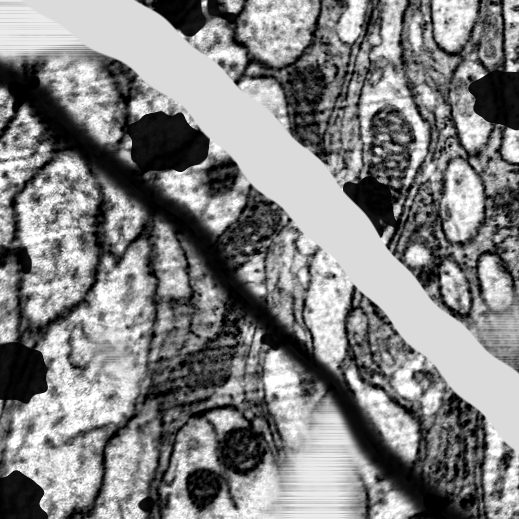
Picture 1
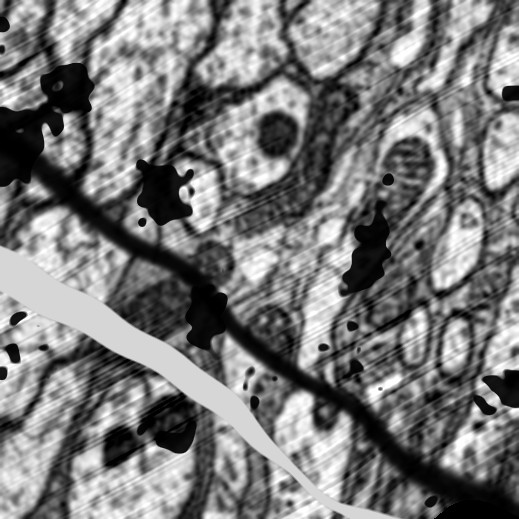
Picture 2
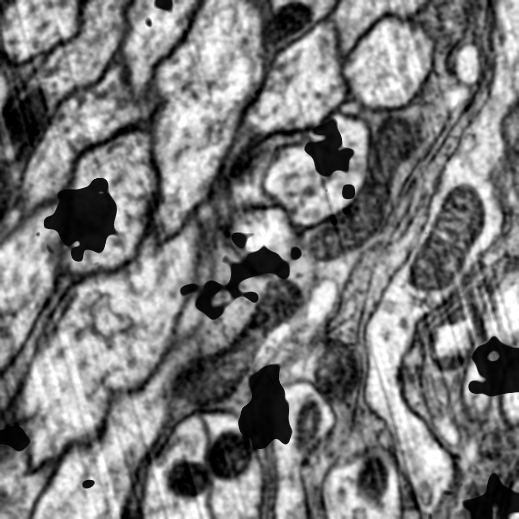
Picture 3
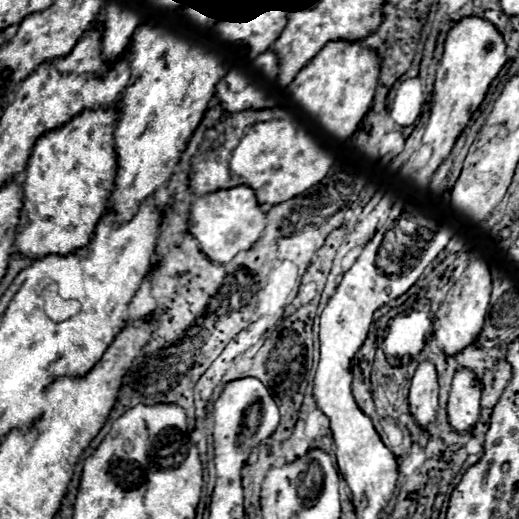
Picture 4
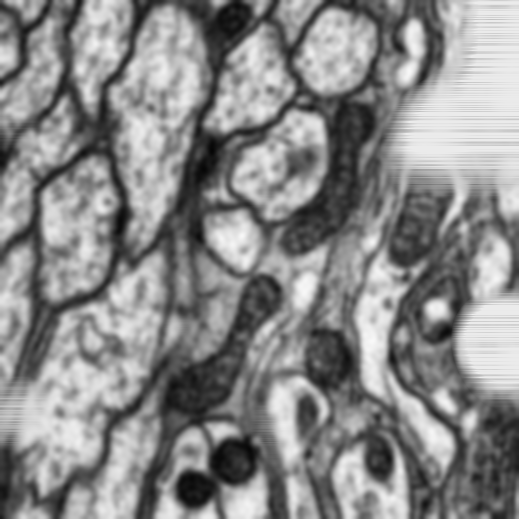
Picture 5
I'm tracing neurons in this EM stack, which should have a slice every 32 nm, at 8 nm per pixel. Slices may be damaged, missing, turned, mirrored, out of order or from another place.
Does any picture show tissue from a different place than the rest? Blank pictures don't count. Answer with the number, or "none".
none

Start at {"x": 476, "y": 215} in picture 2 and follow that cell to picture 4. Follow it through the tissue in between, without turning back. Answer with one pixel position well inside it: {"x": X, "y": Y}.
{"x": 463, "y": 315}

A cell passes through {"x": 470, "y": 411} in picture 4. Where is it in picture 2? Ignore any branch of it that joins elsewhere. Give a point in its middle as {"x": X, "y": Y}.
{"x": 456, "y": 345}

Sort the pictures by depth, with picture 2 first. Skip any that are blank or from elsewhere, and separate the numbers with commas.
2, 1, 5, 3, 4

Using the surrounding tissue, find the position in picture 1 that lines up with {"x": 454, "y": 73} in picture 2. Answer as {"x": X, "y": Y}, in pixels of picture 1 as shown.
{"x": 402, "y": 35}

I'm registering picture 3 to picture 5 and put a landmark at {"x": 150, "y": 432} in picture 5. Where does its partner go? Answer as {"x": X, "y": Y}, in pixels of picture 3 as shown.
{"x": 151, "y": 417}

